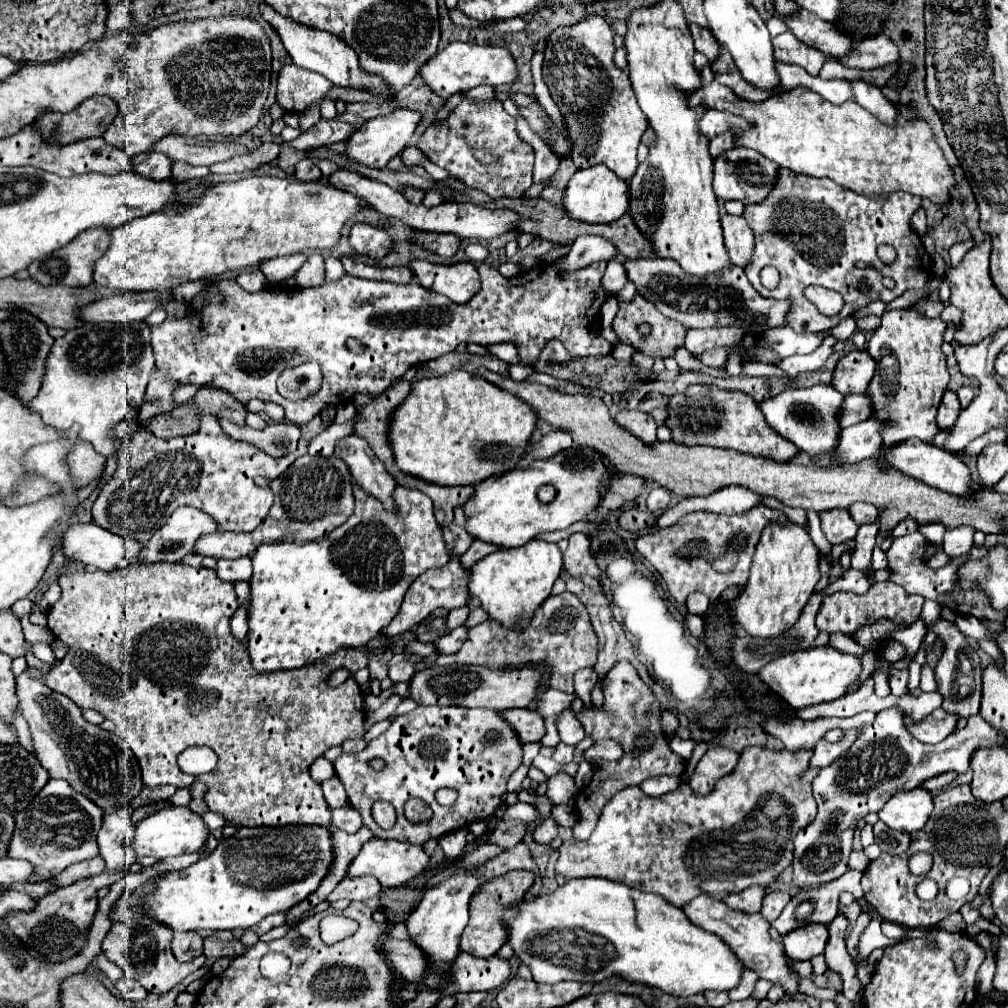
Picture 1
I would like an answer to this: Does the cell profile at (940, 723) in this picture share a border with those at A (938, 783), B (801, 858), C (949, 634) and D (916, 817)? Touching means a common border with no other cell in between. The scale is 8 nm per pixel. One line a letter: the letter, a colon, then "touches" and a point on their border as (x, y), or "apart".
A: apart
B: touches (919, 740)
C: touches (950, 712)
D: apart

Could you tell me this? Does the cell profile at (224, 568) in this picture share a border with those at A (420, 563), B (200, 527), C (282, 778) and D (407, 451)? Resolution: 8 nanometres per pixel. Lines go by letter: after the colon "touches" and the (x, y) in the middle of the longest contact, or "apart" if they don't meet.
A: touches (252, 569)
B: apart
C: touches (221, 578)
D: apart

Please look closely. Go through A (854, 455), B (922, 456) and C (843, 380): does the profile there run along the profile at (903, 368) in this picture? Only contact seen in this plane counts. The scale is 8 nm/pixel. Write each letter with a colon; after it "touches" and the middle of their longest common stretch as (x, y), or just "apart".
A: touches (882, 439)
B: touches (905, 440)
C: touches (874, 371)

